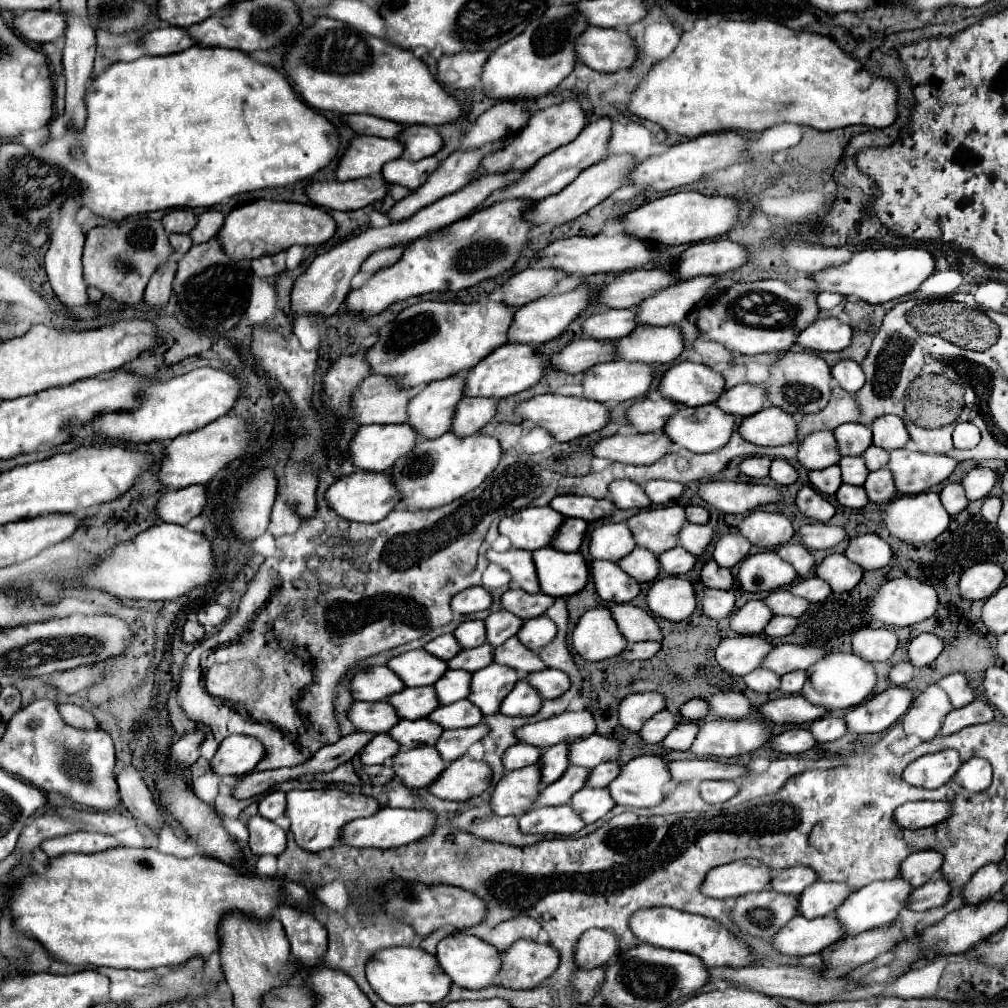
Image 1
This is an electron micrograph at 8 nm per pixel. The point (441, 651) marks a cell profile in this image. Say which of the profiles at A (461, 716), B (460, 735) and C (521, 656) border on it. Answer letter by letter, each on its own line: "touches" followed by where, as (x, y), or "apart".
A: apart
B: apart
C: apart

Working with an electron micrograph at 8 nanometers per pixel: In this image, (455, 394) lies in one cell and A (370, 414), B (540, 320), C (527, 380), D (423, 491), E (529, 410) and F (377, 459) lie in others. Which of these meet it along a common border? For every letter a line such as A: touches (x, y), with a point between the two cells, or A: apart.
A: touches (408, 405)
B: apart
C: touches (464, 385)
D: touches (434, 438)
E: apart
F: touches (414, 428)

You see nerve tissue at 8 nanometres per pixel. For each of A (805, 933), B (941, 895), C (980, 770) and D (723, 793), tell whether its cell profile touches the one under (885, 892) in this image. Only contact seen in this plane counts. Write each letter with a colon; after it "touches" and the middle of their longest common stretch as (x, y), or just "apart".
A: touches (841, 922)
B: touches (908, 899)
C: apart
D: apart

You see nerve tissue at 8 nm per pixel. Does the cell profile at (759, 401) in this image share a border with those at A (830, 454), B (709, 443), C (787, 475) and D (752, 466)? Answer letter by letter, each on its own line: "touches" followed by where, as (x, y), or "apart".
A: apart
B: touches (725, 410)
C: apart
D: apart

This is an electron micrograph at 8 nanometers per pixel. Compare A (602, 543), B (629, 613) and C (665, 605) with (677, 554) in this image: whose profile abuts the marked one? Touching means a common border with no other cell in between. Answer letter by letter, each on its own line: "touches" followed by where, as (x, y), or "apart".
A: apart
B: apart
C: touches (676, 575)

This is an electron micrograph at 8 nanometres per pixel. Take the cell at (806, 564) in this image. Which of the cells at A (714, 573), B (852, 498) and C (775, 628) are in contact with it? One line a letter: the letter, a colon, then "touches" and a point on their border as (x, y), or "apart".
A: apart
B: apart
C: apart

